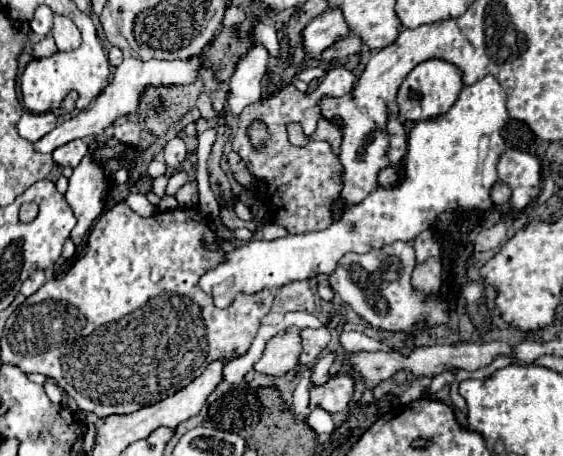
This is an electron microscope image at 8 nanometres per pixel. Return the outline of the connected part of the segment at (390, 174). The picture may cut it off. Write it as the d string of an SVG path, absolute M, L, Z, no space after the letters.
M387 166L383 172L379 172L381 186L393 186L399 178L401 178L401 166Z

